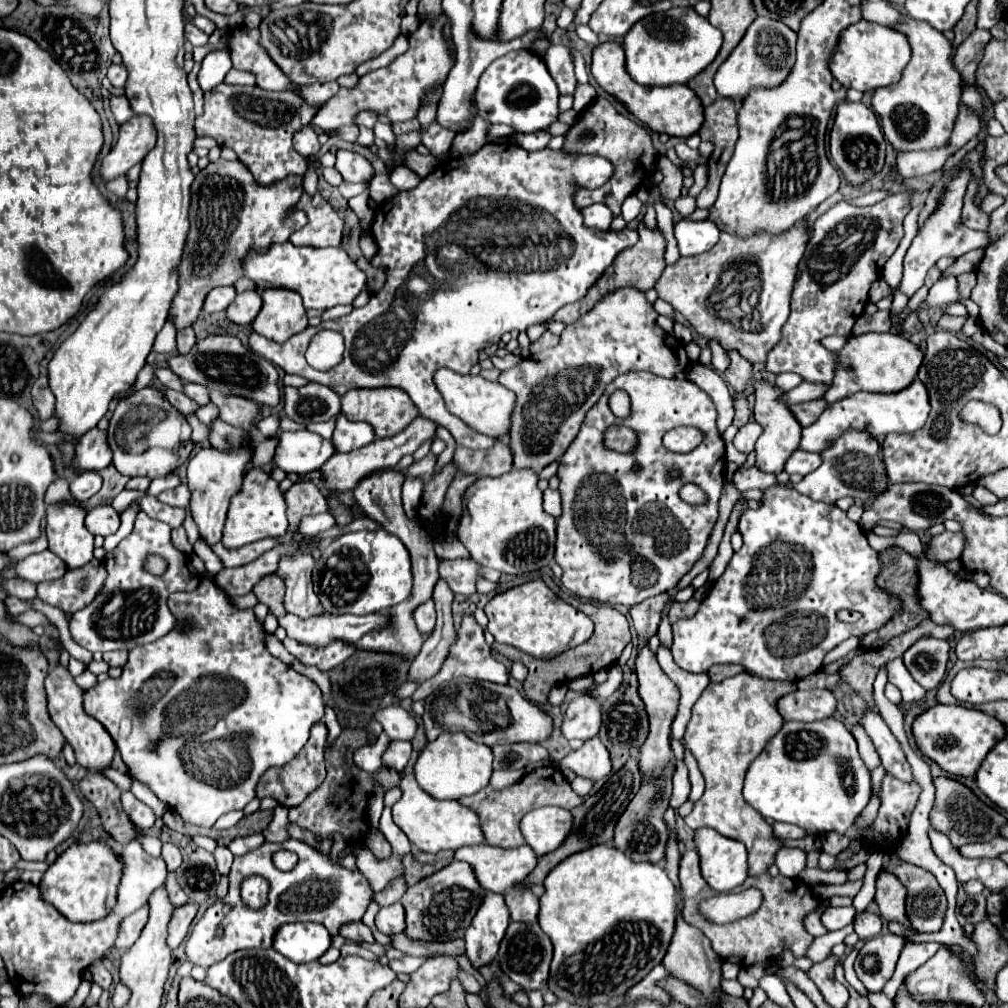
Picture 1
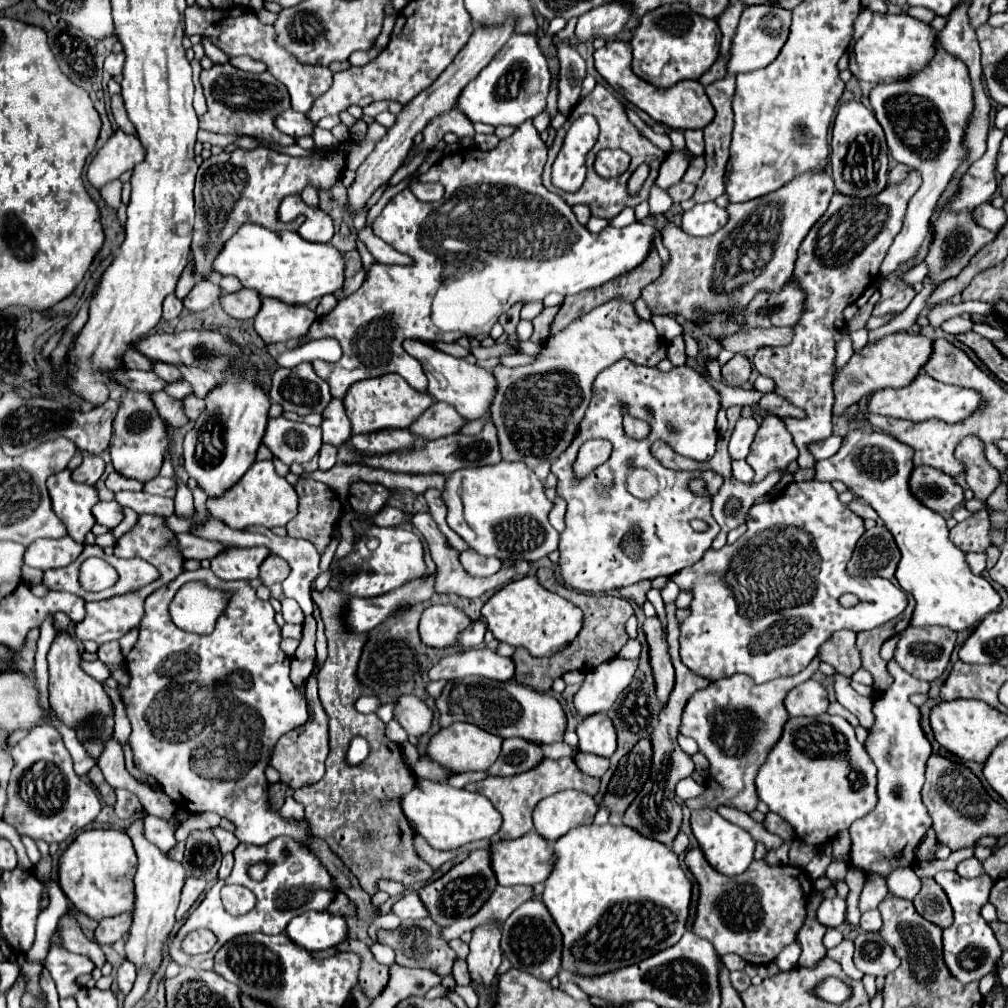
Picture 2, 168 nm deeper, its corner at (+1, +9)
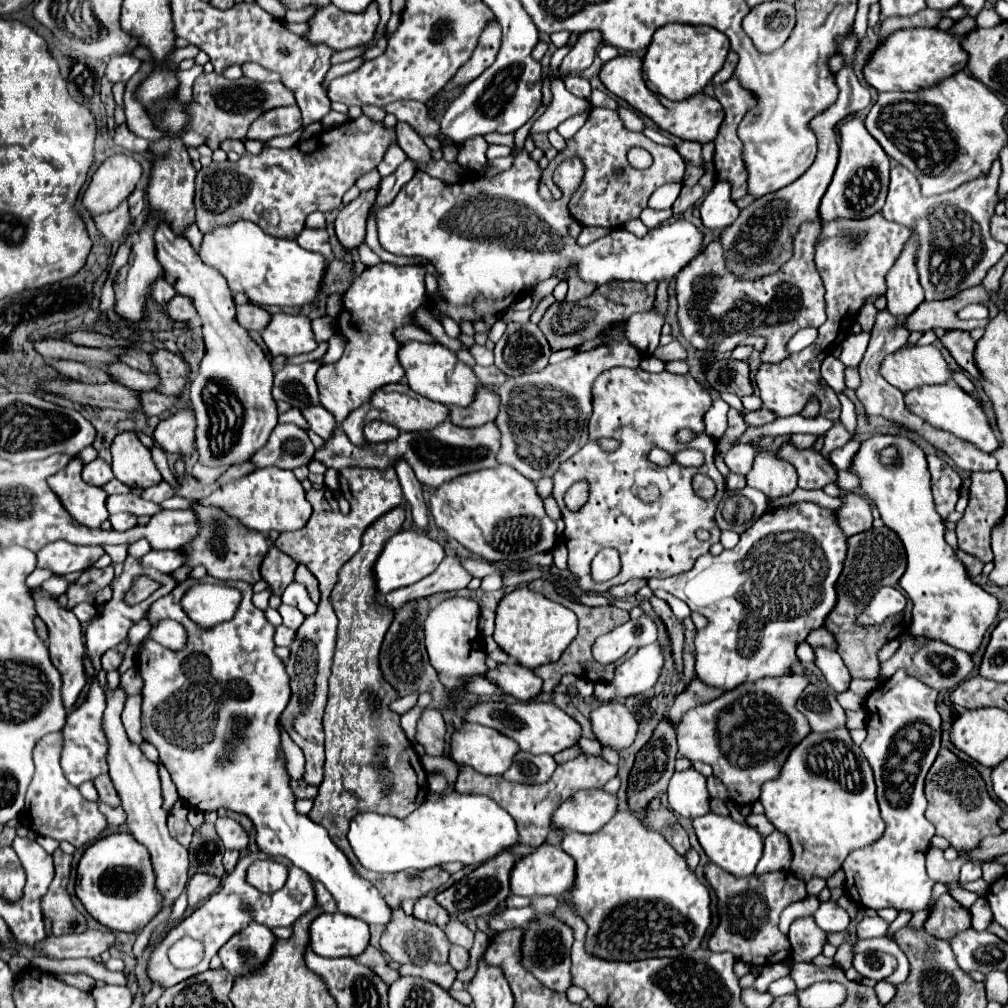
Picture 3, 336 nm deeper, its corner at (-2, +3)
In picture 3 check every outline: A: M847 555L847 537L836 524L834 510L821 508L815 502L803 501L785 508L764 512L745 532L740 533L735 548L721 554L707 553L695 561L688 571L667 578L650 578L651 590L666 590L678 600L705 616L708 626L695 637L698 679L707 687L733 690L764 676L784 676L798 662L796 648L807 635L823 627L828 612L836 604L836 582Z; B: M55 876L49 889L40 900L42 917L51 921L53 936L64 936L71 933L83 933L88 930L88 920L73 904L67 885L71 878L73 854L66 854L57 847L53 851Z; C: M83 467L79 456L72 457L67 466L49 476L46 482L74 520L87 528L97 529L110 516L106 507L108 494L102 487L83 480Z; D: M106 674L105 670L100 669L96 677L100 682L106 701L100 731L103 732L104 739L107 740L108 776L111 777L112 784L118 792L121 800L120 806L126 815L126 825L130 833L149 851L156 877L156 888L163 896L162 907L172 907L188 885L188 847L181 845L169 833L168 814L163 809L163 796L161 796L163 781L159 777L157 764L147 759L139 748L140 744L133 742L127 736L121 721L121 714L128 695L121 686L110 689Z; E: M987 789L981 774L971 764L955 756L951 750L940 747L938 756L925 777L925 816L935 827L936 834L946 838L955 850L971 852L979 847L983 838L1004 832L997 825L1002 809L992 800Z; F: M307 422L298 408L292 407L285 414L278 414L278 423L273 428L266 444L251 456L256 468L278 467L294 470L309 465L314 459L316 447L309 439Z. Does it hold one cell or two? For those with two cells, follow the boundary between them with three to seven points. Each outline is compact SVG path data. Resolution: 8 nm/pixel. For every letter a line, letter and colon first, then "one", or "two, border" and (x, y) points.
A: one
B: one
C: one
D: one
E: one
F: two, border (278, 423), (294, 423), (305, 430)

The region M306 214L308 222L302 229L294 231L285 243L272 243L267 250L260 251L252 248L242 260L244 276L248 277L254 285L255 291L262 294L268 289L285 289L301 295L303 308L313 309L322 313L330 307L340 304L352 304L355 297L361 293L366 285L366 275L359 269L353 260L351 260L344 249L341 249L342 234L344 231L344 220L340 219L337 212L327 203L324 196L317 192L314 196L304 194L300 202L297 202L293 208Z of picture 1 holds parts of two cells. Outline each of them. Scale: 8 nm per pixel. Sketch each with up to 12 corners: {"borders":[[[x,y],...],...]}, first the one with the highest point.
{"borders":[[[317,192],[293,208],[308,222],[293,245],[341,246],[344,220]],[[252,248],[244,276],[322,313],[352,304],[366,275],[344,249]]]}

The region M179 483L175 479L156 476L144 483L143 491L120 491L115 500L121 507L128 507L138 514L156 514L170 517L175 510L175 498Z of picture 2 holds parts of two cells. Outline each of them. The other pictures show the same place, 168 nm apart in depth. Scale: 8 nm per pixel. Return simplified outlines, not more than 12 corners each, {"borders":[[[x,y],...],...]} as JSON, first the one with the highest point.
{"borders":[[[158,475],[144,483],[143,492],[175,498],[179,483]],[[120,491],[115,500],[138,514],[170,517],[175,500],[146,492]]]}

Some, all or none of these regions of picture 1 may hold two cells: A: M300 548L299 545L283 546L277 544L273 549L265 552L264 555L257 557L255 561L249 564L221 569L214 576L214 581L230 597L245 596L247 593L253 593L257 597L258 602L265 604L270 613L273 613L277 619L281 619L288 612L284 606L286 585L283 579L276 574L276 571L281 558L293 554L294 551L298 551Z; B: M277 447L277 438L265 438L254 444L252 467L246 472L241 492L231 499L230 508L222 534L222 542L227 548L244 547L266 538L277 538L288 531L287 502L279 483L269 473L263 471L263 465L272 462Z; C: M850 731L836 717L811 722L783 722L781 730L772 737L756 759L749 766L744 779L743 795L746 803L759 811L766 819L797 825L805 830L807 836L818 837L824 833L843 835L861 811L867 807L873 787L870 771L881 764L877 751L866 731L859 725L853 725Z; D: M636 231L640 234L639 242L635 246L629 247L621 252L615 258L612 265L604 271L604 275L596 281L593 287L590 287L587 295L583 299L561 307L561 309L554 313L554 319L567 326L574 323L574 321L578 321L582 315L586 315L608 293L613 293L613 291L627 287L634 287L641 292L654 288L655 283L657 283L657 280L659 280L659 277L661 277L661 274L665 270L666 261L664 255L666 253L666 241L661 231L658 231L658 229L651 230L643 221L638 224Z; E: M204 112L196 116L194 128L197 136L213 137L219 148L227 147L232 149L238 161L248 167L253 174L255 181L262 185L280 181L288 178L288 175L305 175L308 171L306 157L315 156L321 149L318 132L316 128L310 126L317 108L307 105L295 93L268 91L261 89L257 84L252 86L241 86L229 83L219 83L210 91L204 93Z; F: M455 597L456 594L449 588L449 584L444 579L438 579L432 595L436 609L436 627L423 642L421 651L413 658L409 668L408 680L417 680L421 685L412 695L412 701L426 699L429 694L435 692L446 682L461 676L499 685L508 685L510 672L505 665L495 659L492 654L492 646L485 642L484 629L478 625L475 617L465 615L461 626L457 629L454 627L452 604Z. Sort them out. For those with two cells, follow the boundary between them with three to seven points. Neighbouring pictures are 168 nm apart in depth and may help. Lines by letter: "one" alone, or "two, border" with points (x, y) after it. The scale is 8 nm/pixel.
A: two, border (275, 573), (272, 572), (266, 575), (251, 590), (252, 592)
B: one
C: two, border (850, 731), (857, 745), (858, 755), (870, 770)
D: one
E: two, border (309, 125), (301, 126), (291, 138), (291, 145), (305, 157)
F: two, border (457, 629), (455, 641), (448, 648), (448, 653), (440, 668), (435, 674), (420, 684)

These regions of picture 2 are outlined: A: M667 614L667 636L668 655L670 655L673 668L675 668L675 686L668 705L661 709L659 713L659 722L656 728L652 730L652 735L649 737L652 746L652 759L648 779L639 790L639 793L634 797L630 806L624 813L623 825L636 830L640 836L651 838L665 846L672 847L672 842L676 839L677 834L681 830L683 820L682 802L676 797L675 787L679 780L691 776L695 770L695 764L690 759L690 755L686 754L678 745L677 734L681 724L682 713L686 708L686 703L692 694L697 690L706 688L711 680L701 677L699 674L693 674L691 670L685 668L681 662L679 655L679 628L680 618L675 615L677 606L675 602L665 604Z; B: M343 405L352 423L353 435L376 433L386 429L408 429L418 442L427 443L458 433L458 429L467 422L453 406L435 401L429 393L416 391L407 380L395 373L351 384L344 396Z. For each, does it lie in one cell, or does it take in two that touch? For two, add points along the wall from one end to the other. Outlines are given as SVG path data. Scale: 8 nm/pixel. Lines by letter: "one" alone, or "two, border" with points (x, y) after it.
A: one
B: two, border (434, 400), (420, 414), (407, 428)

